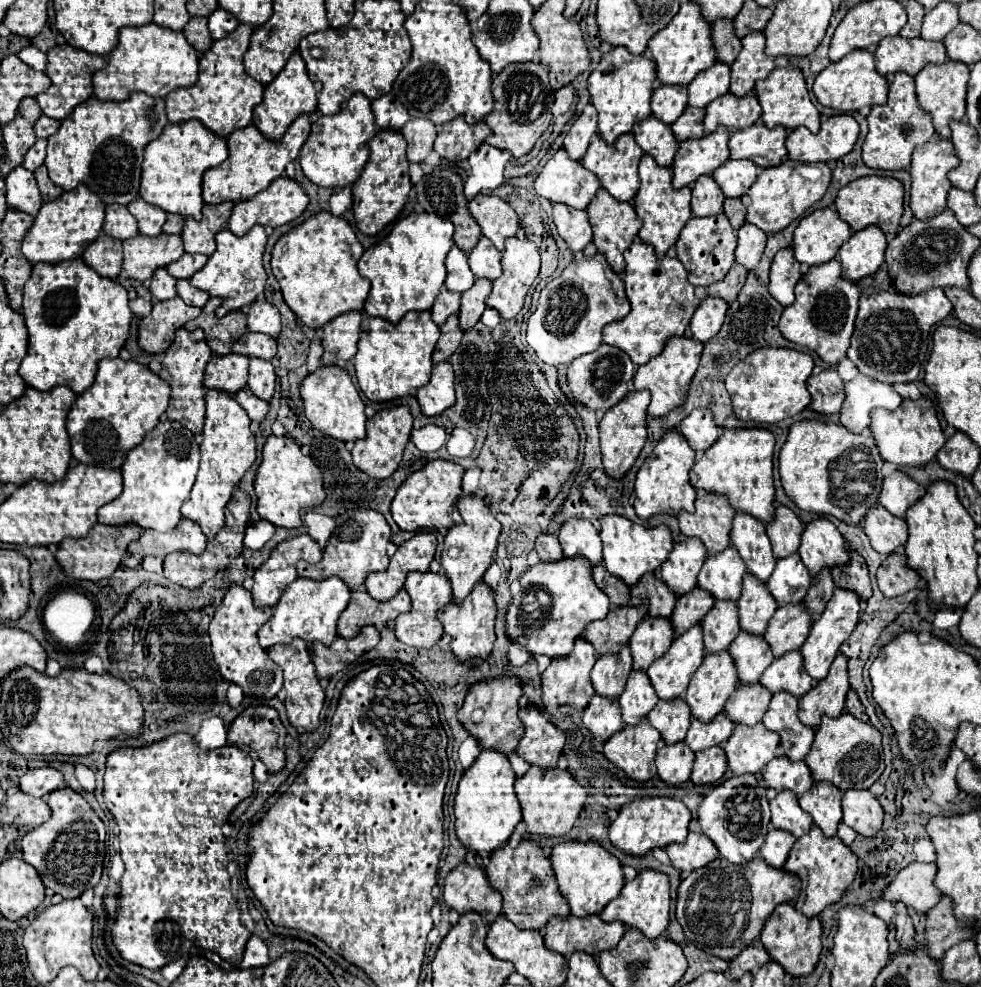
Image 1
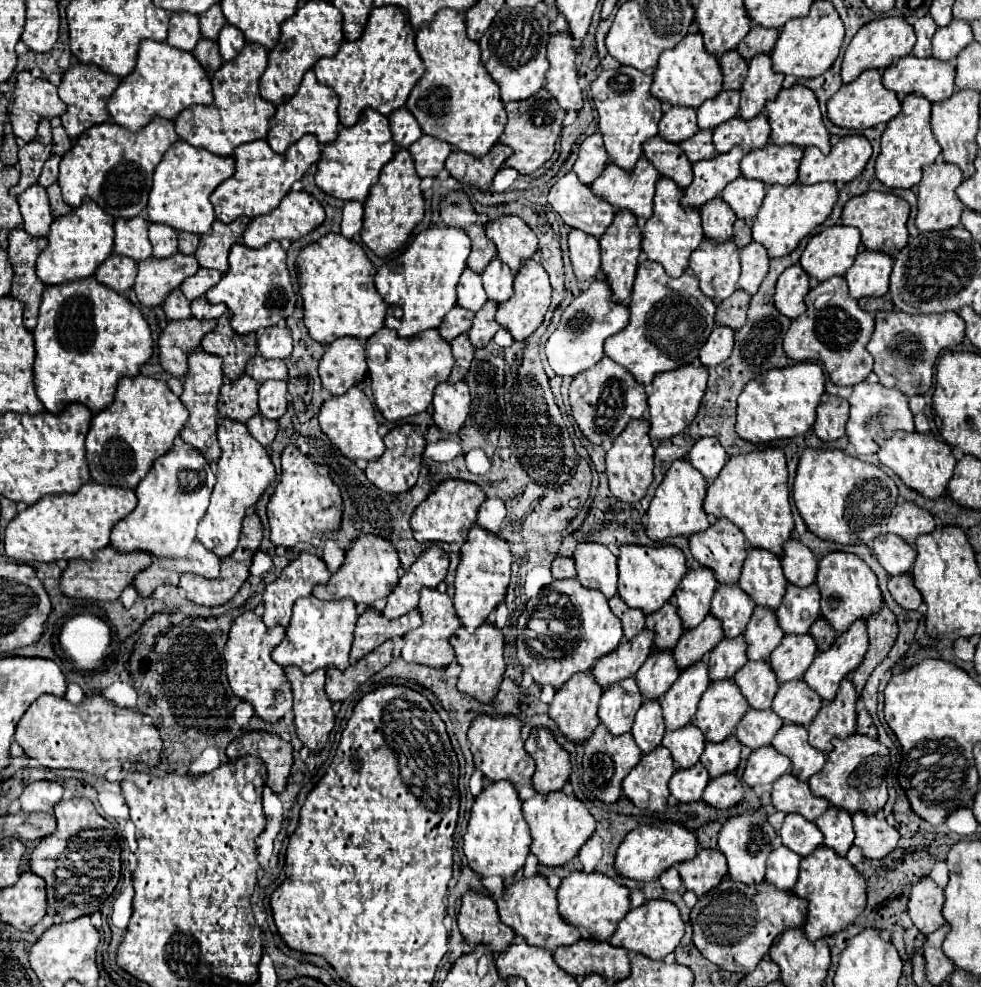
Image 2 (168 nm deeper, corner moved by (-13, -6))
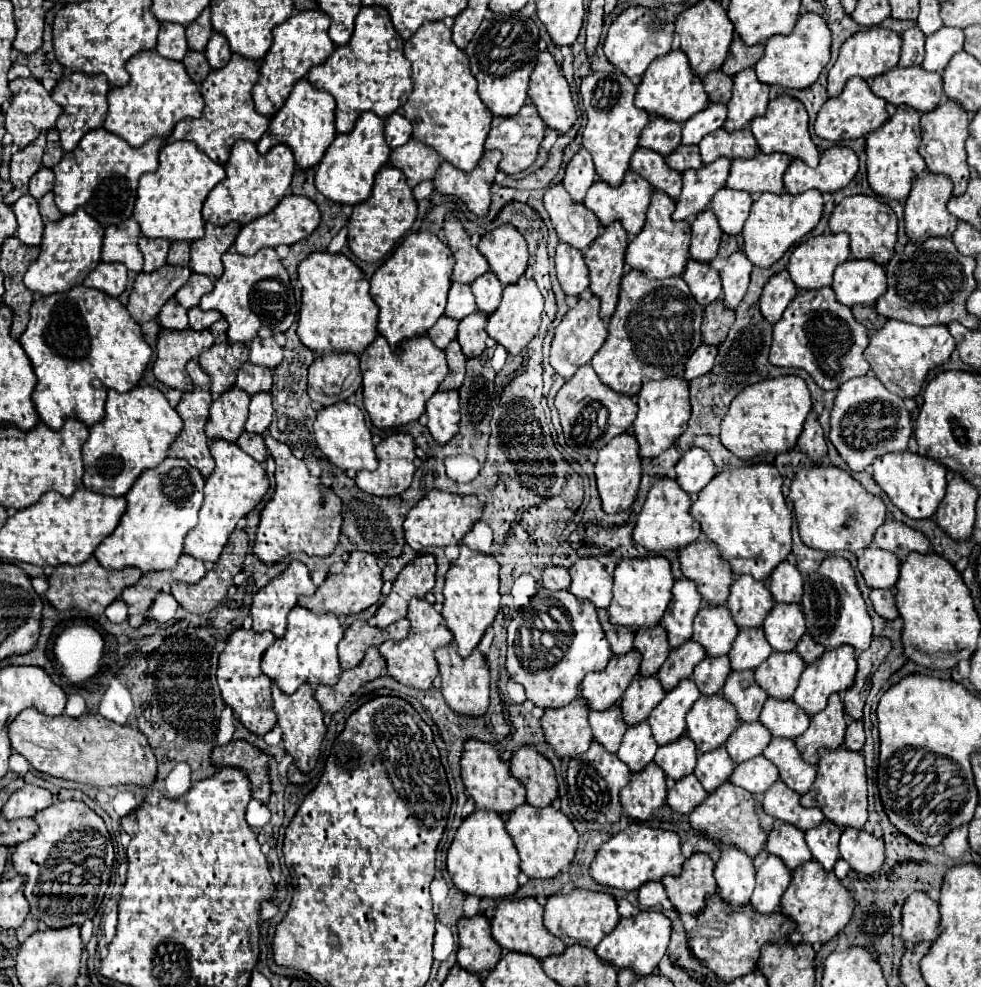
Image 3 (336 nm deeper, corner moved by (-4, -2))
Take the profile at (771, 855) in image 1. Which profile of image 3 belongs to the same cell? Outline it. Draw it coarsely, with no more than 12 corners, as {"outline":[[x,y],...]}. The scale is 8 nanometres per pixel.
{"outline":[[777,855],[757,869],[751,903],[761,913],[779,909],[791,871]]}

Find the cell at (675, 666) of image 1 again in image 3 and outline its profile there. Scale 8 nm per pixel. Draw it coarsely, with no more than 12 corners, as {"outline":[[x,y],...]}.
{"outline":[[681,679],[651,711],[657,745],[679,739],[685,713],[699,699],[693,679]]}

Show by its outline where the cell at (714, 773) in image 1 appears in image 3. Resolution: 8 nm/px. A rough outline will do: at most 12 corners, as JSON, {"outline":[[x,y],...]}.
{"outline":[[721,783],[693,809],[695,829],[757,857],[767,835],[753,795]]}

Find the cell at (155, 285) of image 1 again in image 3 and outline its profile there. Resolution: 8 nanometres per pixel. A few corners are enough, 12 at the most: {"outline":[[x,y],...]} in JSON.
{"outline":[[169,299],[157,321],[165,329],[185,329],[187,311]]}

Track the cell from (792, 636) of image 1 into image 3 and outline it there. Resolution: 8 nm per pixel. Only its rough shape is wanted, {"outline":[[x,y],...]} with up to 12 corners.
{"outline":[[773,651],[757,683],[791,699],[805,663],[795,651]]}

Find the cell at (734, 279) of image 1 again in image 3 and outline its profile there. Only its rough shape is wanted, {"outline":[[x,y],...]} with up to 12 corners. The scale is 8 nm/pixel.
{"outline":[[723,299],[703,315],[703,341],[719,345],[727,337],[735,311]]}

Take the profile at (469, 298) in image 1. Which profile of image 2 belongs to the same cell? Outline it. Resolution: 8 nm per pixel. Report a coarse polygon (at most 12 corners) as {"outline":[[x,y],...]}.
{"outline":[[496,303],[476,313],[468,331],[472,347],[482,349],[496,335],[500,325],[494,319]]}

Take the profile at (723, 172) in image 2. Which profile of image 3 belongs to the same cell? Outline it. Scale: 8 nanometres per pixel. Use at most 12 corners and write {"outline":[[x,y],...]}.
{"outline":[[731,159],[683,173],[673,219],[701,213],[725,187]]}

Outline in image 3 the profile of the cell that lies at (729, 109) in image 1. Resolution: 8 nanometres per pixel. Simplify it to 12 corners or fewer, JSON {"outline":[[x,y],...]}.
{"outline":[[719,127],[699,143],[703,163],[717,157],[753,157],[749,129]]}

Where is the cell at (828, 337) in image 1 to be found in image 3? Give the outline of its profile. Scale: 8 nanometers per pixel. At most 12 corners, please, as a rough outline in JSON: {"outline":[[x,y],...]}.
{"outline":[[831,287],[803,291],[769,361],[823,389],[869,371],[867,329]]}

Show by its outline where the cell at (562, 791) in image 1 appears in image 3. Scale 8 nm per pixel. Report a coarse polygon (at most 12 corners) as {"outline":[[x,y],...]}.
{"outline":[[519,805],[507,831],[527,877],[573,861],[571,819],[553,805]]}

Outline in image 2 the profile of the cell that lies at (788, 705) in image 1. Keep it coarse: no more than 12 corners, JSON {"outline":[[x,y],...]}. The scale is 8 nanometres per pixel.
{"outline":[[784,725],[772,747],[792,761],[792,775],[808,781],[826,763],[808,745],[804,727]]}

